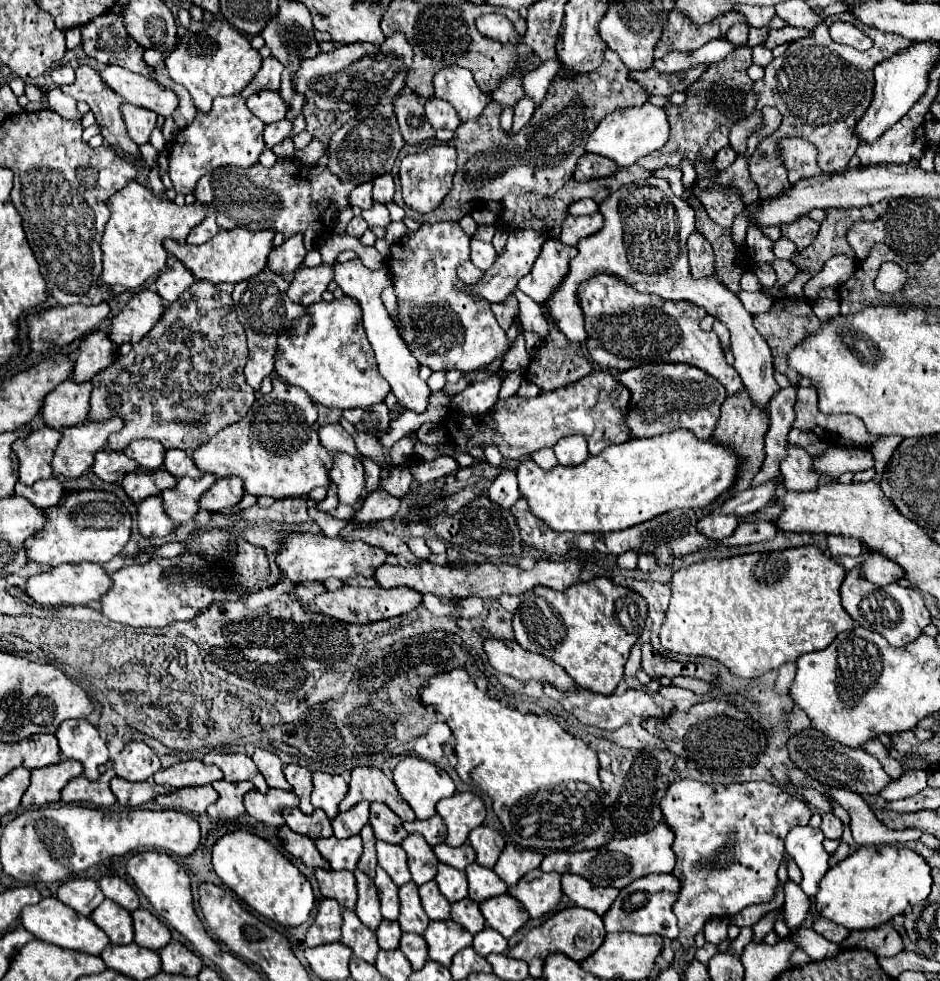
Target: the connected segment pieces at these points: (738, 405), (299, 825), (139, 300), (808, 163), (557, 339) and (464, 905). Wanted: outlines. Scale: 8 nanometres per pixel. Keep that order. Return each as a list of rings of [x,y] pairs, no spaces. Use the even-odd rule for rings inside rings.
[[[747,389],[739,391],[739,395],[731,395],[725,399],[725,403],[721,405],[721,419],[715,427],[715,433],[713,433],[713,439],[733,447],[735,451],[741,453],[743,457],[743,467],[741,467],[741,473],[737,477],[737,483],[735,487],[729,491],[735,493],[735,491],[741,491],[741,489],[747,489],[751,485],[751,479],[753,475],[759,471],[763,459],[765,459],[765,451],[763,451],[763,439],[767,435],[767,429],[769,429],[769,411],[767,411],[767,405],[759,407],[757,403],[753,403],[753,399],[749,399],[747,395]]]
[[[293,807],[283,811],[283,819],[285,825],[299,833],[299,835],[307,835],[311,839],[319,839],[319,837],[331,837],[333,829],[331,829],[331,821],[329,817],[323,813],[323,809],[315,809],[311,815],[301,813],[301,809]]]
[[[141,291],[133,295],[133,299],[121,309],[117,317],[113,317],[113,329],[111,329],[111,339],[121,345],[121,343],[139,343],[151,327],[161,319],[165,311],[163,299],[155,295],[155,291]]]
[[[785,137],[779,141],[777,147],[779,147],[779,157],[789,173],[791,185],[795,185],[799,179],[821,175],[821,169],[817,165],[815,145],[799,137]]]
[[[551,327],[547,341],[537,351],[537,359],[531,359],[525,373],[525,377],[541,391],[567,387],[593,371],[593,365],[583,355],[581,345],[563,337],[565,335],[559,335],[559,331]]]
[[[465,897],[451,905],[451,919],[465,927],[469,933],[479,933],[485,927],[485,917],[479,911],[479,903]]]

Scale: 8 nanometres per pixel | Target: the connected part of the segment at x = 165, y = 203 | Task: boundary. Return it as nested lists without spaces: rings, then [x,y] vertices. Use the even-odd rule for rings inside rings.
[[[131,181],[127,187],[109,197],[107,207],[111,211],[111,219],[105,225],[105,233],[101,239],[103,249],[103,273],[101,281],[111,287],[141,287],[149,277],[157,277],[167,265],[167,251],[163,241],[167,237],[185,241],[191,227],[201,223],[207,217],[207,205],[175,205],[169,199],[153,195],[147,187]]]

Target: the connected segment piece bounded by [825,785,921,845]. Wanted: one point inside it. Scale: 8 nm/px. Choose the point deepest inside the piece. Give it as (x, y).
(866, 829)

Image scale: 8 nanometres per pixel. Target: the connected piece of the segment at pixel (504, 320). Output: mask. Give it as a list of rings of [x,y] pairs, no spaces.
[[[509,295],[507,301],[503,301],[503,303],[513,303],[513,309],[511,309],[511,307],[505,307],[503,303],[491,305],[491,309],[493,309],[493,313],[495,313],[495,317],[497,317],[497,321],[499,321],[499,325],[501,325],[503,329],[509,329],[511,321],[515,319],[515,315],[517,315],[517,311],[519,311],[519,307],[517,307],[515,301],[517,301],[517,299],[515,299],[513,295]]]

